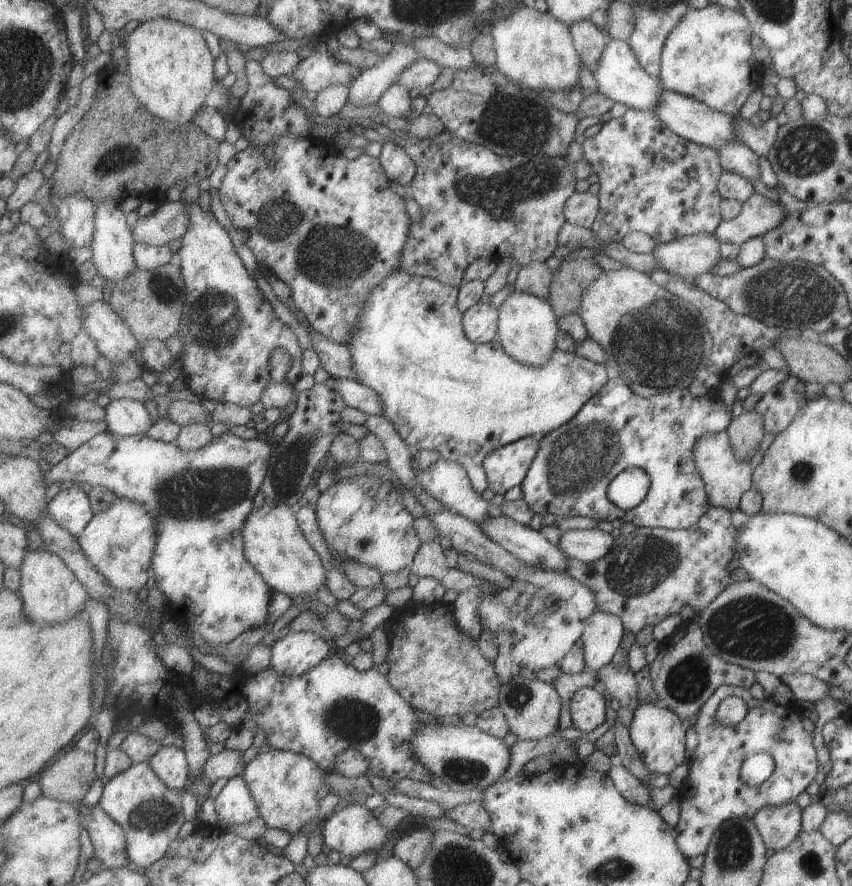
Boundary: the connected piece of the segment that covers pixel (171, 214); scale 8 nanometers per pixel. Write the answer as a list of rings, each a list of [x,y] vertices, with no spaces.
[[[161,200],[161,206],[155,214],[139,217],[132,229],[136,244],[157,247],[169,244],[171,240],[182,240],[189,232],[191,216],[185,203]]]

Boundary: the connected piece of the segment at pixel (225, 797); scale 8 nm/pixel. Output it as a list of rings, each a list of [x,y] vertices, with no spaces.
[[[243,776],[229,780],[222,788],[216,797],[216,810],[220,819],[231,825],[243,824],[261,817],[252,788]]]

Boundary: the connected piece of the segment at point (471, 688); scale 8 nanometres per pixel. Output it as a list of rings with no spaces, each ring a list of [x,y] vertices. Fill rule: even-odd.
[[[413,602],[413,606],[394,609],[388,621],[391,626],[388,631],[390,649],[386,663],[390,669],[387,676],[393,688],[415,710],[440,719],[444,716],[461,717],[471,712],[479,716],[485,711],[499,708],[502,683],[495,664],[483,656],[477,638],[461,630],[453,604]]]

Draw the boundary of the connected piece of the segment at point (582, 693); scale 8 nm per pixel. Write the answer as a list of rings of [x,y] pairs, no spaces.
[[[583,687],[570,702],[570,716],[573,726],[581,732],[589,733],[605,720],[605,700],[597,692],[597,687]]]

